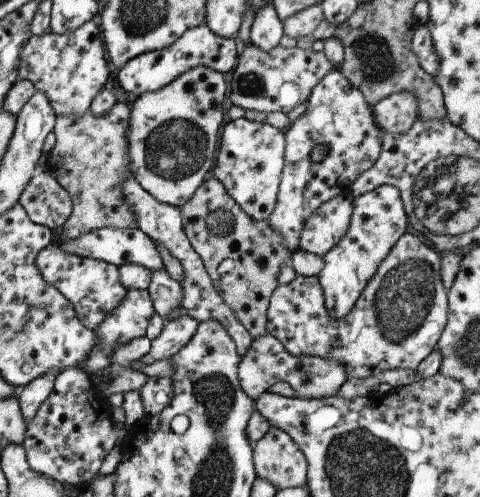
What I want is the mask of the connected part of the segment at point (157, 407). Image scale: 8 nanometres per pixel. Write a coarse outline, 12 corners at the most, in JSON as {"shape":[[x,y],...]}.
{"shape":[[152,376],[138,393],[145,417],[159,414],[173,394],[170,378]]}

